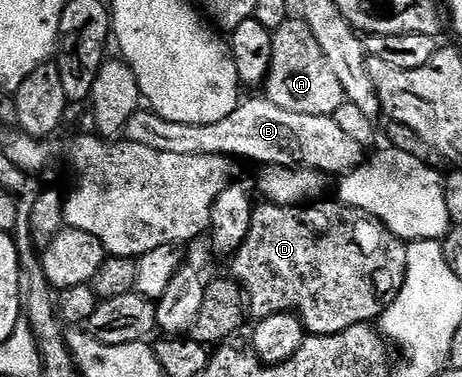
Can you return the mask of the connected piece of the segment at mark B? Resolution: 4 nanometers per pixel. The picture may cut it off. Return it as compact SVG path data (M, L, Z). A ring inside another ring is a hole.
M258 96L243 99L228 118L220 118L220 122L211 124L168 122L168 118L160 118L153 110L139 110L128 118L124 136L129 143L148 146L148 150L161 150L163 154L239 156L242 160L256 160L262 166L301 166L323 174L345 174L363 163L364 147L351 139L333 116L295 114Z

